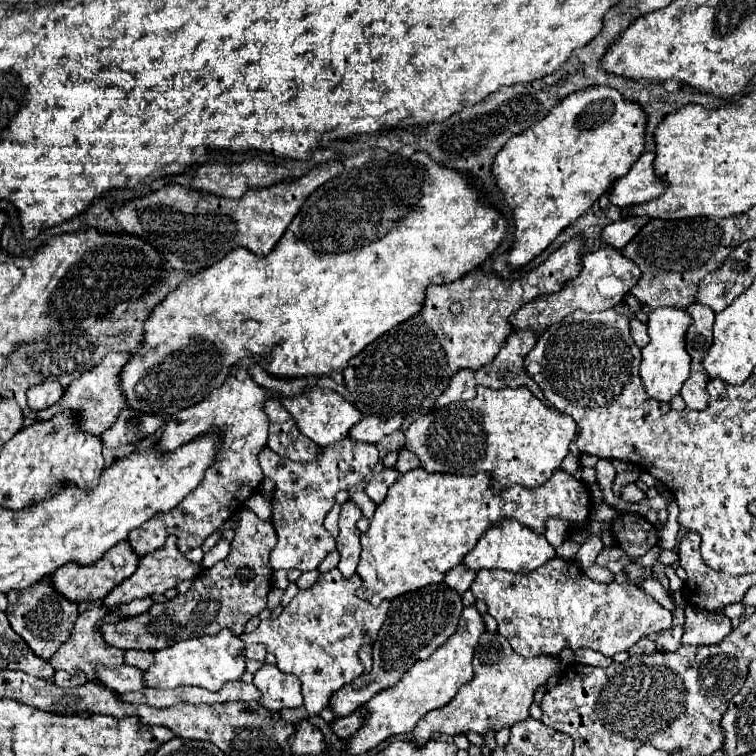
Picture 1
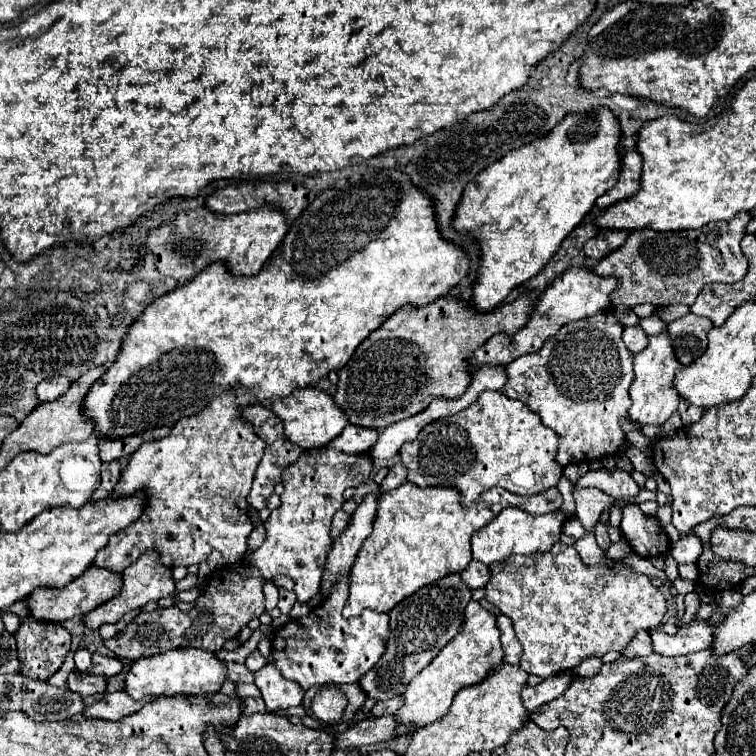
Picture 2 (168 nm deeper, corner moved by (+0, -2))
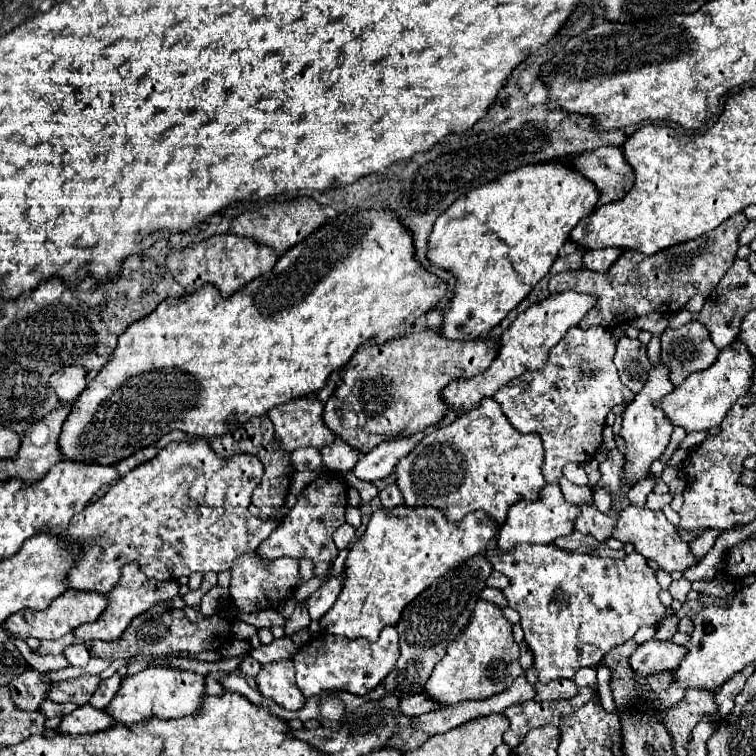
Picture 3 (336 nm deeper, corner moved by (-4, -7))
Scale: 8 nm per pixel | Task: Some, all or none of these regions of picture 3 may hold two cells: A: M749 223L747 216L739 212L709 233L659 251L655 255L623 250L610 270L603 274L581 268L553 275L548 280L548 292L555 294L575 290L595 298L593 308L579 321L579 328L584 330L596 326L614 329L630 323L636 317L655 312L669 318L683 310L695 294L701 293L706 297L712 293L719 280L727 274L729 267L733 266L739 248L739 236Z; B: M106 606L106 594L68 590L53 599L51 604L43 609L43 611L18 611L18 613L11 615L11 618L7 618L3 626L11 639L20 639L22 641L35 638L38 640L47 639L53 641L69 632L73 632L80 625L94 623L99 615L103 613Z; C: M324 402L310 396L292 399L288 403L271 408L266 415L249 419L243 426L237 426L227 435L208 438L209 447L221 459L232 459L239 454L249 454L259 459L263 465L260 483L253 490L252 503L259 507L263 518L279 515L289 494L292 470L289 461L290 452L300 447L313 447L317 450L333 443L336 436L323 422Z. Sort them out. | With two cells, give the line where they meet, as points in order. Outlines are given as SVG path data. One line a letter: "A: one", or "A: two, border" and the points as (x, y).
A: one
B: one
C: two, border (266, 413), (273, 427), (274, 440), (289, 452)

